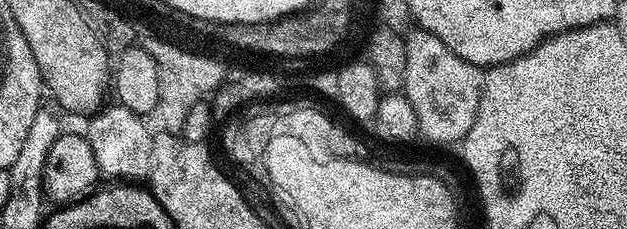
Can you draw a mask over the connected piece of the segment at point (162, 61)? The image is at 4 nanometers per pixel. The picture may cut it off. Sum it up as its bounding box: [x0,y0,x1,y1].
[147,42,227,133]

